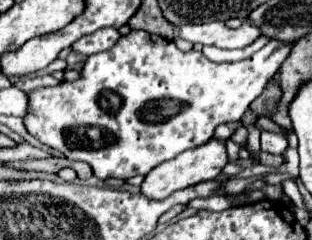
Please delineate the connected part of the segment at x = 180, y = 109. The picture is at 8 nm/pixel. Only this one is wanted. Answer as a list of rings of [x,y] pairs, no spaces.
[[[132,30],[108,52],[90,56],[78,80],[26,92],[28,112],[24,116],[24,126],[36,140],[52,150],[58,150],[64,158],[90,164],[94,176],[100,180],[126,180],[136,174],[146,176],[154,166],[176,158],[180,152],[206,144],[214,136],[214,128],[218,124],[238,122],[252,100],[264,92],[268,80],[278,72],[280,64],[290,56],[292,46],[294,42],[274,40],[246,60],[216,64],[202,52],[182,52],[172,40],[144,30]]]

